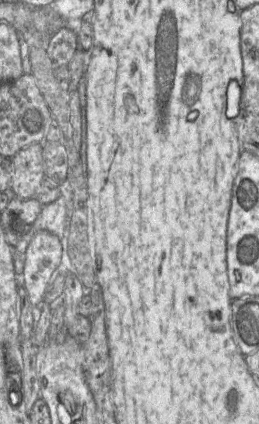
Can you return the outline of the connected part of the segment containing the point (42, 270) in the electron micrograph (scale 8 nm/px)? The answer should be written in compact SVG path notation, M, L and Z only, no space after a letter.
M48 231L38 232L25 252L24 287L33 307L40 307L47 286L60 266L61 240Z

